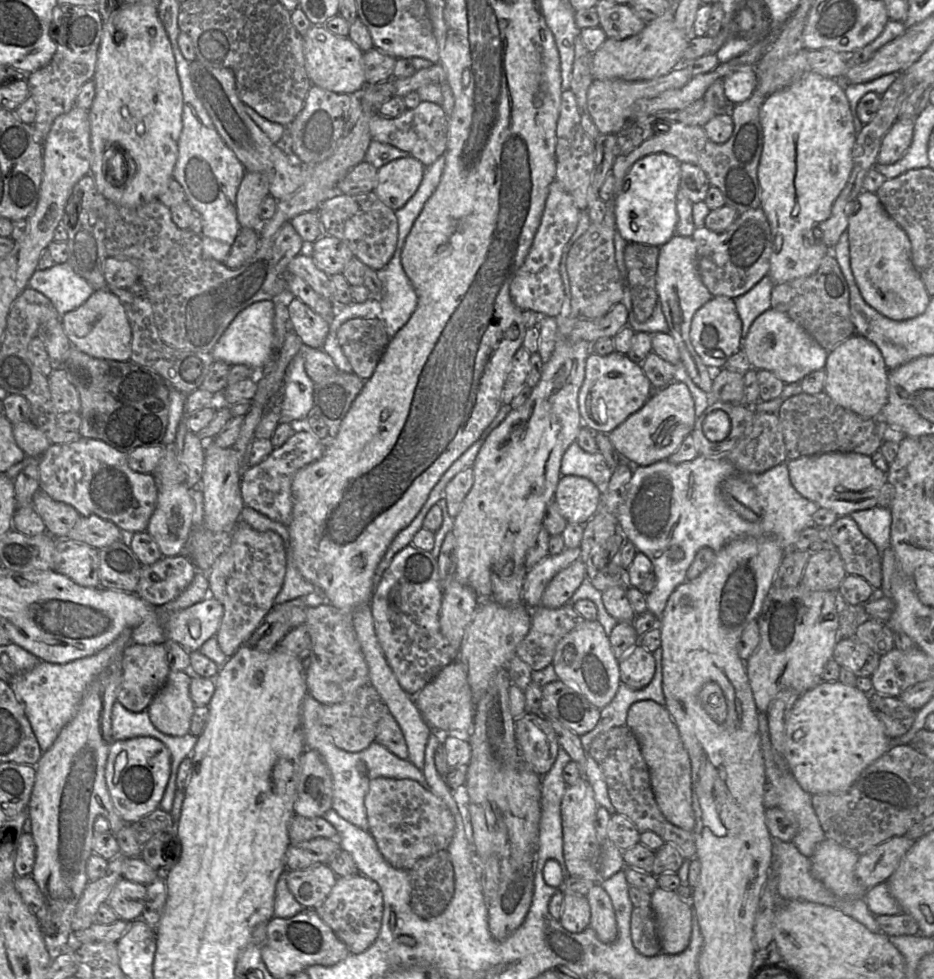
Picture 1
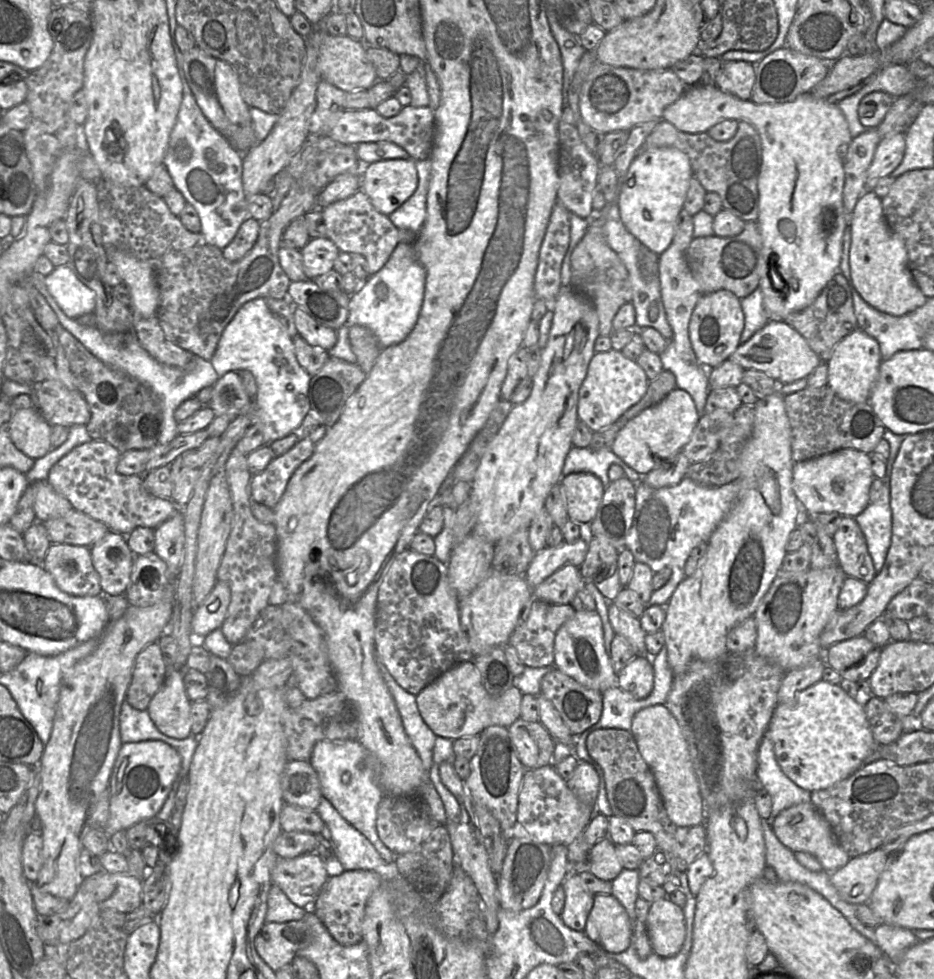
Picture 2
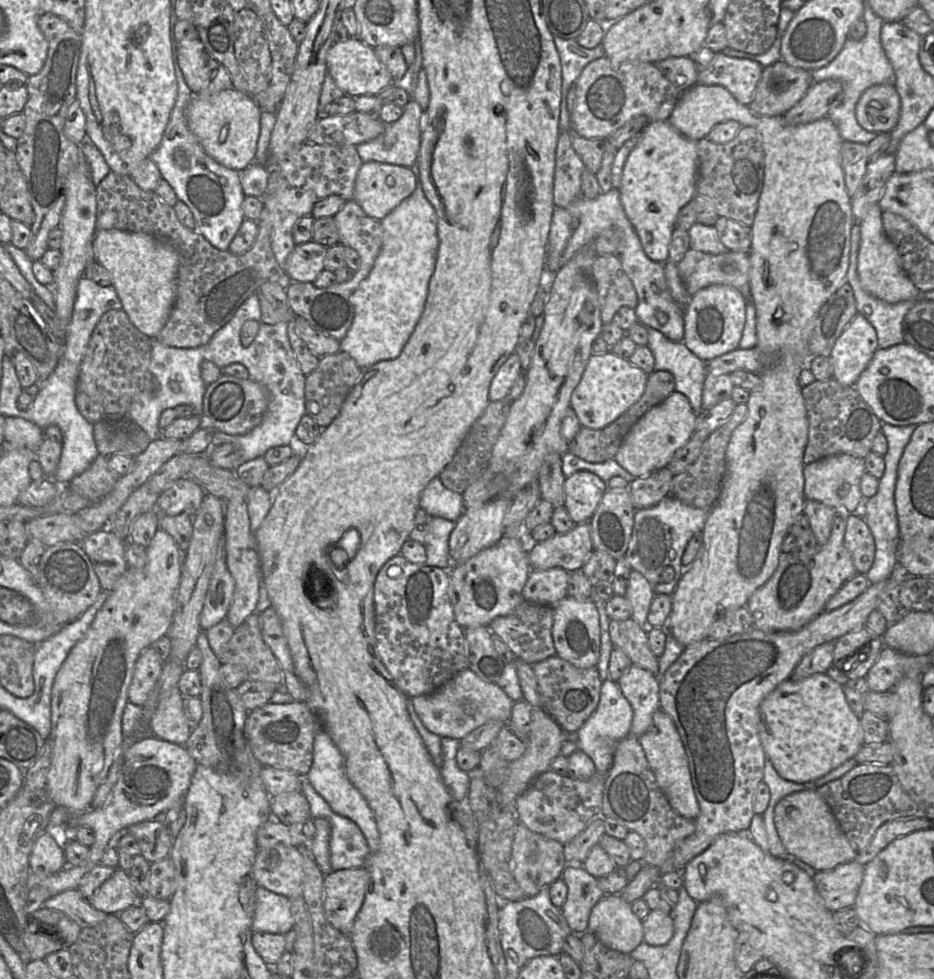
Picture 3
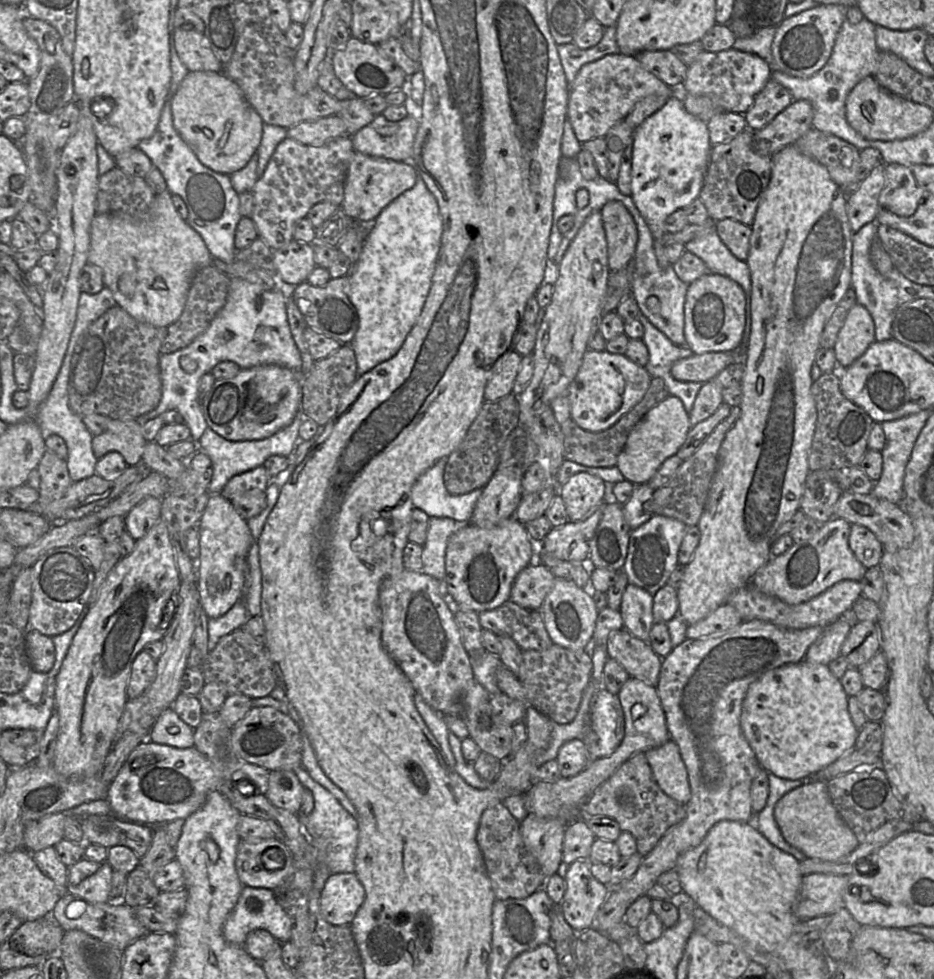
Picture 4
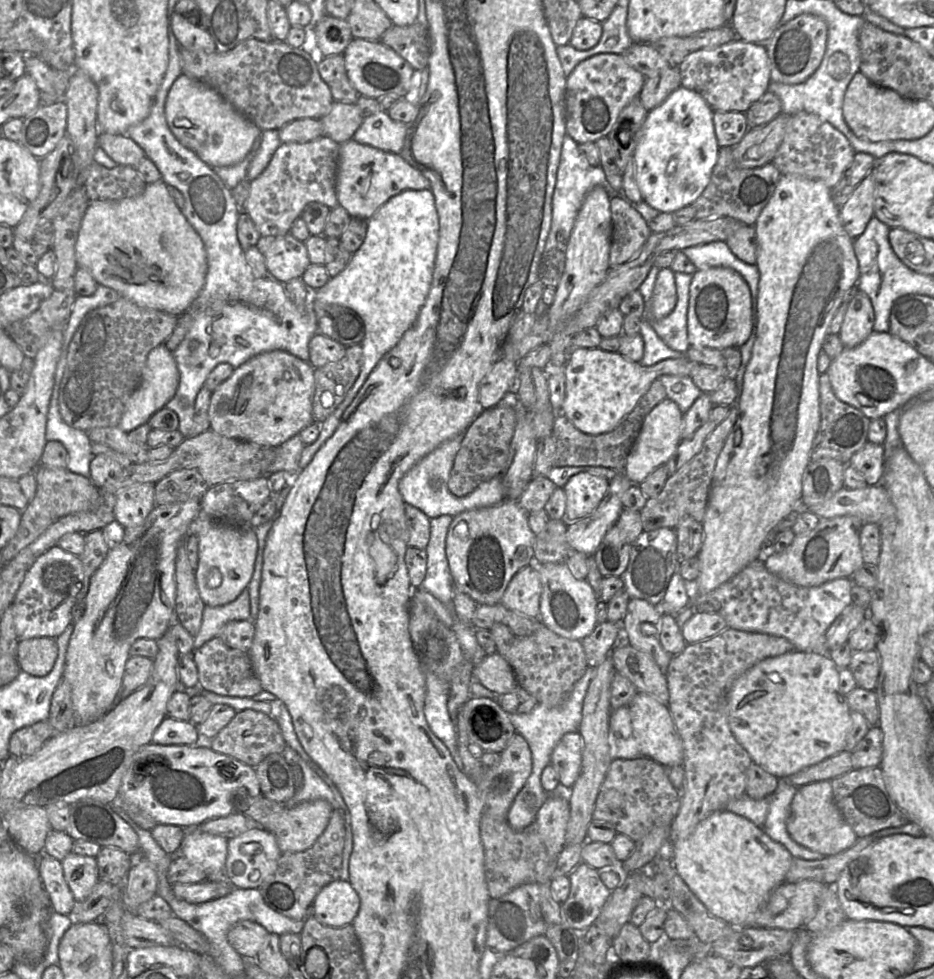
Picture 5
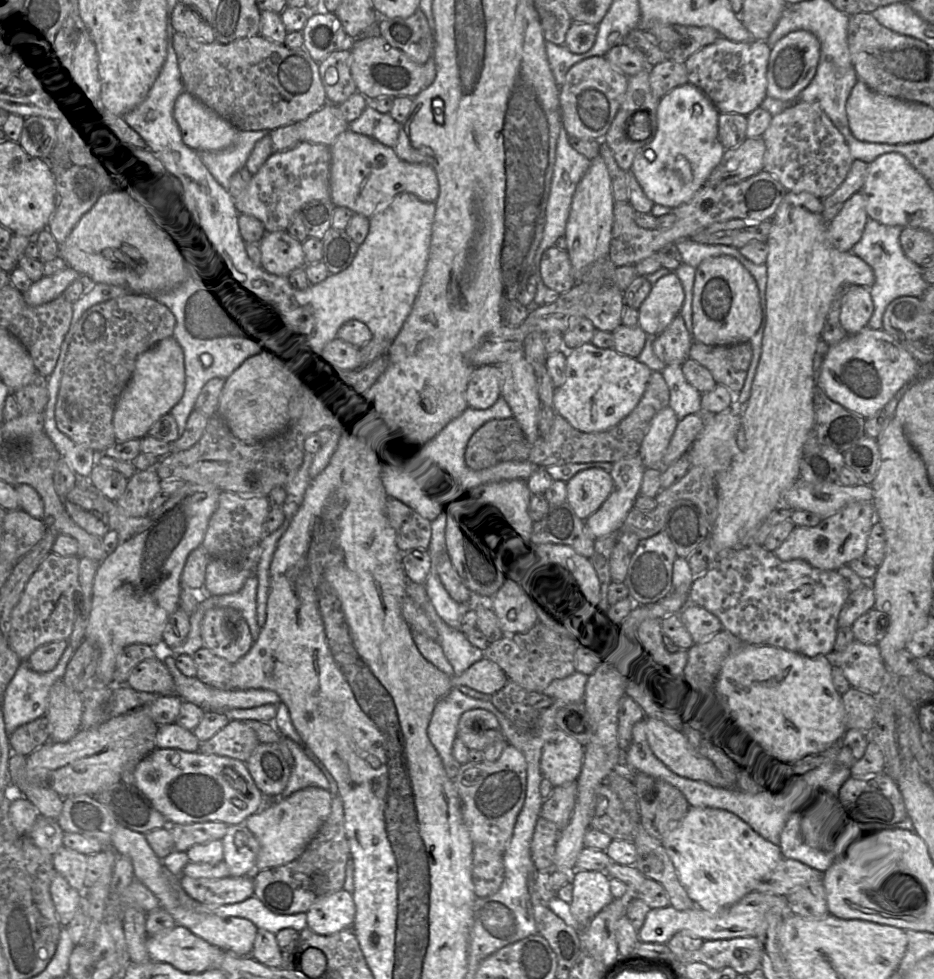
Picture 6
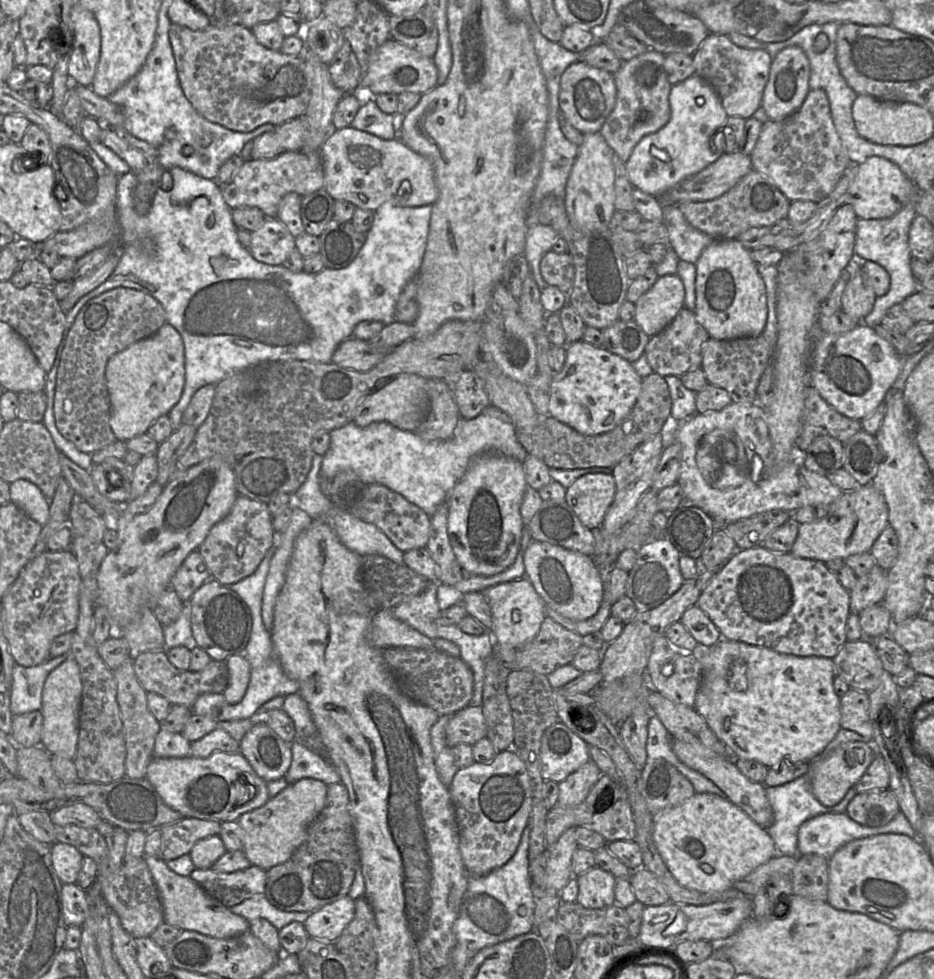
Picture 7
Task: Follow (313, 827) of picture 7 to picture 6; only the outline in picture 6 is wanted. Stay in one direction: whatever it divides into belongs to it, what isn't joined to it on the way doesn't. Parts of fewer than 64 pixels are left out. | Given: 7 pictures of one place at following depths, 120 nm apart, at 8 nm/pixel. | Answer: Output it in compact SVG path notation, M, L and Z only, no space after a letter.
M336 795L332 797L331 811L327 819L298 858L287 864L253 873L254 895L274 913L281 915L306 913L319 900L343 889L349 858L350 849L344 828L343 802L341 797Z

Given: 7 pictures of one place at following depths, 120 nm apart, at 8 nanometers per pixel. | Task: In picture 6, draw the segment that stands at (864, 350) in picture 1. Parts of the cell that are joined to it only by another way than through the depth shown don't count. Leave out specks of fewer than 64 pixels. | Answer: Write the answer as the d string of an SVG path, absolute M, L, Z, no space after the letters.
M860 285L846 288L842 299L840 323L848 335L856 334L867 327L873 311L873 300L868 288Z

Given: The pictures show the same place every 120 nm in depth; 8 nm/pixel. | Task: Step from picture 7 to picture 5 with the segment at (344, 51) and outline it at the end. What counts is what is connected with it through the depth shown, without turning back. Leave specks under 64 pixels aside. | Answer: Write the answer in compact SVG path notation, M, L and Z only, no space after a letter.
M343 54L318 57L317 68L335 102L357 102L360 95L347 75Z

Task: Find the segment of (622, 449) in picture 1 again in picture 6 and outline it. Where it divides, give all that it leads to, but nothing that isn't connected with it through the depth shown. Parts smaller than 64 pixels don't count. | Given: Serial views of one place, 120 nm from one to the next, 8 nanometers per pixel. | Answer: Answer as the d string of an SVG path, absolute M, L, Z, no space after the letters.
M670 406L653 418L638 453L646 469L659 469L679 421Z

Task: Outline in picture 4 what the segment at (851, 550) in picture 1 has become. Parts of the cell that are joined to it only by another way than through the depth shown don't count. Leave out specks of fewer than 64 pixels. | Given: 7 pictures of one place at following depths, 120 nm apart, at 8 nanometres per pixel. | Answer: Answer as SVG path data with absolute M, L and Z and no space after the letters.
M851 524L849 547L865 568L877 567L884 553L882 543L867 527Z

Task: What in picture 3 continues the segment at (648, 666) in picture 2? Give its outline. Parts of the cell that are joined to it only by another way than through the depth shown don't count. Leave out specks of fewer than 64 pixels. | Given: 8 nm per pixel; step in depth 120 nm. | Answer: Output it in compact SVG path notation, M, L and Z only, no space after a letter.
M632 664L616 683L633 711L629 734L638 738L650 729L652 716L659 709L659 678L648 670Z

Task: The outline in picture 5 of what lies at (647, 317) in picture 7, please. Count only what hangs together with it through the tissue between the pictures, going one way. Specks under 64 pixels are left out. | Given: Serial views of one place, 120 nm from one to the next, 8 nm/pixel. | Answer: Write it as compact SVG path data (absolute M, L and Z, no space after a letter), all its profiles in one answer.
M662 268L654 284L650 301L649 316L654 320L661 320L668 316L677 304L677 288L674 271Z

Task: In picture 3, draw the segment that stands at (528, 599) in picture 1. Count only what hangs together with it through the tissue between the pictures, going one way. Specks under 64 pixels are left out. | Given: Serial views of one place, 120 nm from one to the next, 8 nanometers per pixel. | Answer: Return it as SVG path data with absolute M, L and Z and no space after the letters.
M589 522L576 524L567 533L531 544L529 563L531 569L548 570L560 567L568 572L581 570L593 550Z

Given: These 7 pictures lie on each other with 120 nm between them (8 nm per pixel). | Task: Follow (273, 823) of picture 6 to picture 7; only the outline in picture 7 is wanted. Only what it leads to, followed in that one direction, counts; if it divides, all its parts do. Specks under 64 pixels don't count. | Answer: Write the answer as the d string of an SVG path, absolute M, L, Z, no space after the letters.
M304 778L288 784L263 806L242 814L237 823L244 830L242 851L250 864L267 871L286 862L304 841L309 824L324 808L326 796L327 785L316 779Z

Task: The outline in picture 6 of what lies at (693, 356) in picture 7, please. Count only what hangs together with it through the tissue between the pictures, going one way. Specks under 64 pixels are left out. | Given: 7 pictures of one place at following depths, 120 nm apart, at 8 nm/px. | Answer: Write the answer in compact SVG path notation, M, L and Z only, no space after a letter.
M680 315L660 335L651 338L654 354L667 366L682 365L689 358L694 342L693 334L690 335Z

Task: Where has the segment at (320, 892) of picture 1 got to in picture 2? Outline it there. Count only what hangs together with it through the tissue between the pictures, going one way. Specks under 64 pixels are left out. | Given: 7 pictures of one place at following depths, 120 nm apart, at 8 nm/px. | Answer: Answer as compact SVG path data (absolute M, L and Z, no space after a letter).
M315 852L291 859L278 857L271 871L272 884L306 910L310 910L328 878L326 863Z

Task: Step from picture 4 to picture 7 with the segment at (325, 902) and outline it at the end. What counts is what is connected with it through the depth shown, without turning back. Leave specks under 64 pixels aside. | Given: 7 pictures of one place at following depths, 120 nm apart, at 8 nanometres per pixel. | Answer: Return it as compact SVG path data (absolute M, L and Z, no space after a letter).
M348 895L312 912L303 923L310 938L335 942L355 915L355 900Z

